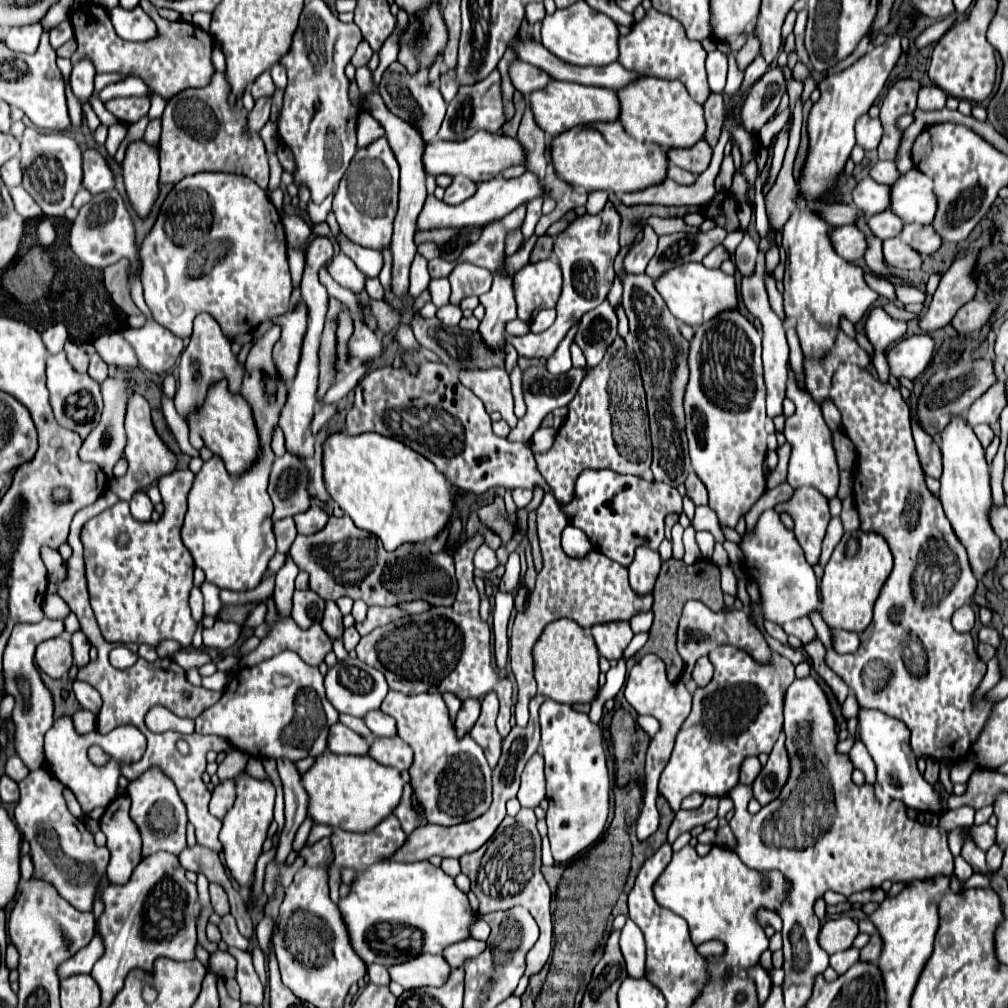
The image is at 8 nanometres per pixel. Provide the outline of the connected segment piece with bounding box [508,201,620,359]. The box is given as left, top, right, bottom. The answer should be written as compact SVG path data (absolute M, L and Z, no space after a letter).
M608 201L606 207L596 213L596 215L582 215L578 217L574 223L570 223L562 233L556 235L554 239L554 253L560 261L560 269L564 275L564 285L562 285L562 293L560 299L556 303L556 321L550 329L542 331L542 333L528 333L522 337L508 337L508 343L512 343L518 351L518 355L522 357L550 357L560 341L566 337L566 333L570 331L570 327L574 323L580 321L580 317L588 311L592 311L594 307L598 307L614 281L614 257L618 255L618 229L620 229L620 217L614 209L614 205Z

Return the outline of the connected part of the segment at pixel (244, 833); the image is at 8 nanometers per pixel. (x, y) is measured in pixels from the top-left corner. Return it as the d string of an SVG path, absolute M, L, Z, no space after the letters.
M242 773L236 779L236 787L238 787L238 797L234 807L224 815L222 819L222 831L220 831L220 843L224 847L224 863L228 873L236 879L236 883L240 885L240 889L246 891L248 901L250 901L250 887L254 881L254 869L256 869L256 861L262 853L262 845L266 841L266 833L268 827L274 819L274 797L276 797L276 789L270 781L258 781L248 777L246 773Z

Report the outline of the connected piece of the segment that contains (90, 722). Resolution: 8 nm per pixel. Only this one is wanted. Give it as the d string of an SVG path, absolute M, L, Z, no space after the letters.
M76 711L72 715L72 721L74 721L74 727L76 727L76 733L90 733L96 729L96 717L94 713L90 711Z

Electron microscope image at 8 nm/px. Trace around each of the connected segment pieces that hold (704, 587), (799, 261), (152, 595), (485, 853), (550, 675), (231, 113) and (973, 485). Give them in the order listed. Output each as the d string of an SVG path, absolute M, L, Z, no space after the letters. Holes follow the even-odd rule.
M668 559L662 563L660 575L656 579L654 585L654 625L650 629L650 639L644 645L644 649L638 655L631 657L627 663L627 672L638 662L637 657L642 657L644 651L646 653L654 653L652 645L656 645L656 655L666 663L666 675L670 681L678 681L678 677L682 675L682 659L678 657L676 651L676 627L678 627L678 617L682 613L682 607L688 599L698 599L702 603L706 603L712 611L722 611L724 609L724 601L722 601L722 589L720 589L720 571L716 569L716 565L708 559L700 559L694 565L686 565L684 561L676 561L676 559Z
M806 207L794 209L790 221L782 229L782 247L786 249L786 275L782 293L784 313L786 317L796 317L796 333L804 357L820 361L834 345L840 319L844 317L856 325L878 299L878 293L866 285L862 277L864 271L834 253L828 237L830 229L830 225L826 225L818 215L814 215L814 211Z
M178 469L158 481L158 489L162 493L164 503L164 515L160 521L142 523L136 521L126 501L118 501L114 507L102 511L100 515L92 517L82 527L82 545L84 545L84 565L86 565L86 583L90 593L90 605L94 609L96 621L100 625L102 637L110 643L146 643L150 647L156 647L158 643L166 639L178 641L182 647L190 647L192 635L198 629L198 623L190 615L188 607L188 593L192 589L192 571L194 561L190 557L190 551L180 541L180 529L186 513L186 497L190 493L190 485L194 481L194 473L190 469ZM126 533L128 543L124 547L118 547L118 535Z
M506 817L492 835L492 845L482 845L474 853L466 853L460 857L460 867L462 873L470 879L472 883L472 893L478 897L480 907L478 913L492 913L492 911L506 911L514 905L522 905L524 909L530 911L530 915L536 919L540 927L540 939L536 945L526 953L526 971L524 977L536 975L548 961L552 953L552 911L550 911L550 901L552 893L548 889L546 879L540 873L540 837L538 833L516 829L518 823L510 817ZM518 841L524 841L524 845L514 845Z
M558 619L546 625L538 637L534 649L534 679L538 683L538 693L558 701L558 703L590 703L598 693L598 649L592 633L580 627L572 619Z
M216 71L206 87L186 89L172 97L166 103L162 115L162 135L160 135L160 183L178 183L188 175L196 175L202 171L222 171L250 177L262 189L268 187L268 155L264 151L264 143L260 135L246 137L246 113L240 103L230 101L230 87L226 85L224 73Z
M956 415L950 419L950 423L942 429L942 477L940 477L940 501L944 507L946 517L950 519L954 533L966 545L970 565L976 575L984 575L988 569L996 565L996 559L1000 555L1000 539L994 537L994 531L990 529L990 521L986 521L986 509L990 509L992 495L990 495L990 469L984 459L984 449L970 429L964 415Z

